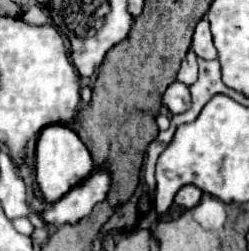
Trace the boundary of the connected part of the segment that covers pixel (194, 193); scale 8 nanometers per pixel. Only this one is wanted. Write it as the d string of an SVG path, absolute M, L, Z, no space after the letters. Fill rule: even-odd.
M188 184L188 186L182 186L174 198L174 202L178 206L184 206L184 208L194 208L198 202L200 202L200 196L202 196L202 190Z

